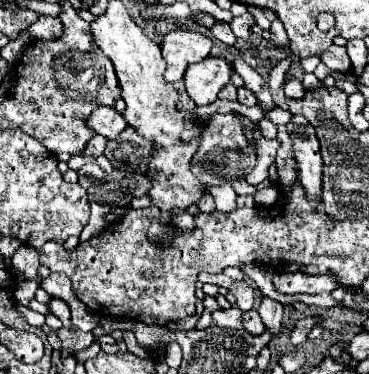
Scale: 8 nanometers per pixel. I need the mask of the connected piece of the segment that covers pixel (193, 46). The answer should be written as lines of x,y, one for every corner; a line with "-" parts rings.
172,30
164,36
160,48
162,48
164,62
166,62
164,78
168,82
176,82
176,80
182,80
190,64
200,62
202,58
210,54
212,40
198,32

